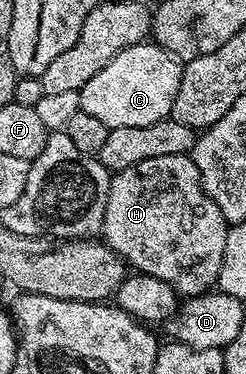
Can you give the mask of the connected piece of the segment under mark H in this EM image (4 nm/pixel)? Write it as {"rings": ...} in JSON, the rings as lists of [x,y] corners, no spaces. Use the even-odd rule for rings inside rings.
{"rings":[[[183,153],[162,155],[158,159],[142,159],[142,163],[134,163],[134,167],[112,173],[111,178],[102,230],[104,244],[109,245],[124,260],[125,266],[135,272],[162,279],[162,283],[170,283],[172,290],[181,298],[197,297],[199,293],[209,292],[220,280],[230,223],[222,211],[218,211],[218,203],[206,195],[198,167],[191,156]]]}

